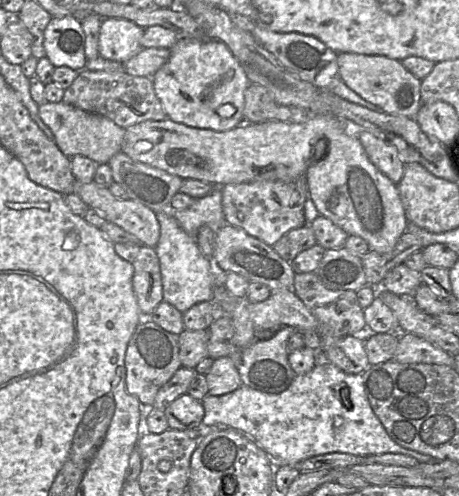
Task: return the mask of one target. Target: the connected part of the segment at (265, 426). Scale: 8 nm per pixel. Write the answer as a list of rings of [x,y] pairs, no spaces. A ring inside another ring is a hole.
[[[317,350],[317,365],[308,373],[304,375],[296,375],[293,379],[290,386],[283,392],[278,394],[269,394],[265,392],[261,392],[258,390],[255,390],[253,388],[250,388],[246,385],[241,385],[238,389],[235,391],[222,395],[222,396],[212,396],[207,395],[205,396],[201,402],[204,407],[204,417],[202,419],[201,425],[203,425],[204,428],[232,428],[235,430],[238,430],[242,432],[246,437],[248,437],[250,440],[252,440],[256,445],[258,445],[260,448],[262,448],[267,455],[273,460],[273,467],[279,468],[280,466],[295,466],[299,462],[319,455],[329,454],[329,453],[346,453],[356,456],[370,456],[370,455],[381,455],[386,453],[394,453],[394,454],[403,454],[410,457],[415,458],[419,463],[436,463],[438,461],[442,460],[436,460],[433,457],[419,453],[414,450],[410,450],[407,448],[404,448],[398,444],[396,444],[387,434],[384,426],[380,422],[380,420],[377,418],[377,416],[374,414],[370,403],[368,401],[364,383],[363,383],[363,375],[362,374],[349,374],[341,370],[340,368],[336,367],[335,365],[328,363],[328,361],[325,358],[325,354],[322,353],[320,350]],[[343,388],[348,388],[348,401],[344,400],[342,402],[341,399],[341,390]]]

